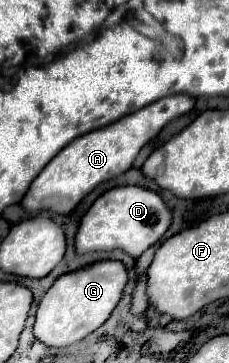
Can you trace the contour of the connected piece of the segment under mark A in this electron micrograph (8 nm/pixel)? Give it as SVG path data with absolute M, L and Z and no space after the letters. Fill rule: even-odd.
M188 95L164 97L162 101L156 101L136 113L130 113L112 125L106 125L102 129L90 131L74 139L30 183L30 189L22 199L22 207L30 213L52 211L52 213L68 215L100 183L126 173L132 167L132 161L140 153L140 149L146 143L150 143L166 123L188 113L192 107L194 107L194 99Z

